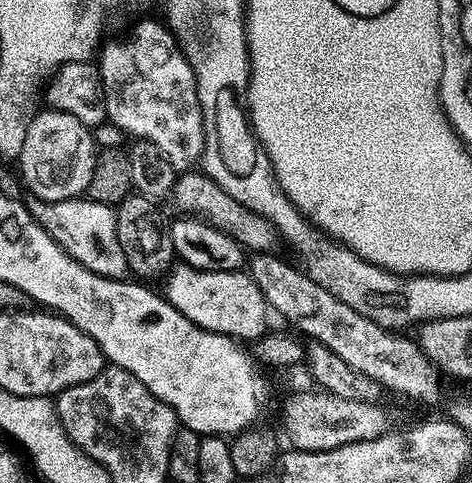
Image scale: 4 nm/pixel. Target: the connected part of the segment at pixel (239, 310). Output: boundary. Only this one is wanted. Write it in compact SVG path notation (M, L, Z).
M178 262L169 269L165 280L164 295L168 303L180 310L180 314L184 314L184 318L188 318L196 326L221 336L229 336L230 339L239 342L257 342L261 336L266 335L268 307L264 294L260 292L249 271L196 270L192 266Z

